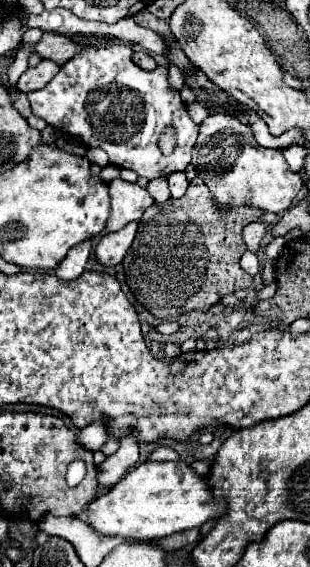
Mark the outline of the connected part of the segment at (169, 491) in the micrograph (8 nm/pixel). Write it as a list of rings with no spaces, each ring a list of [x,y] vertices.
[[[145,461],[133,467],[107,493],[87,507],[87,523],[101,535],[123,539],[163,539],[175,531],[201,527],[225,511],[225,501],[215,501],[205,481],[185,461]]]

